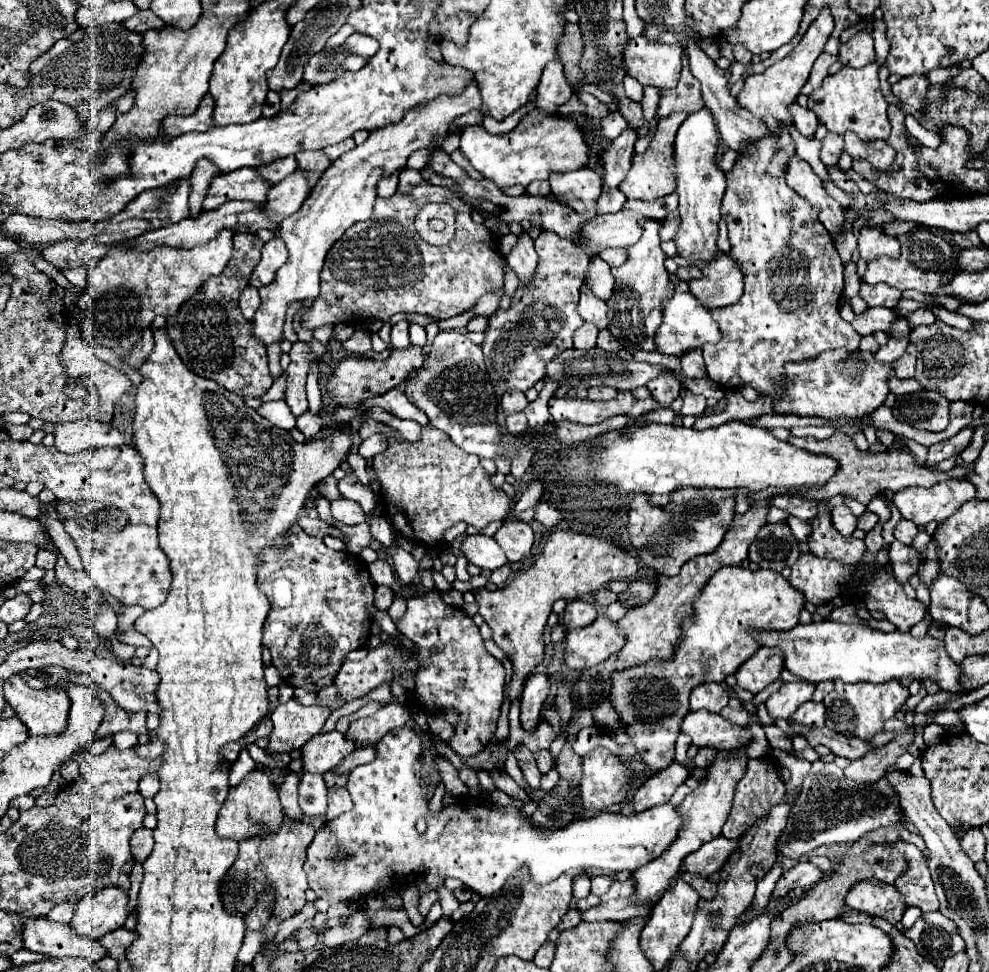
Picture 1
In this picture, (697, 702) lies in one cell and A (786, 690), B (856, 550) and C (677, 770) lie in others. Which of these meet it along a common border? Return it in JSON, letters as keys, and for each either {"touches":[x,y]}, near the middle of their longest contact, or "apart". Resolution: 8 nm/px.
{"A":"apart","B":"apart","C":"apart"}

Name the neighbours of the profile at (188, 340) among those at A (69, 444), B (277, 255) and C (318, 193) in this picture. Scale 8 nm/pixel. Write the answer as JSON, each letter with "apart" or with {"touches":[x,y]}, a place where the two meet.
{"A":"apart","B":{"touches":[256,263]},"C":{"touches":[256,335]}}

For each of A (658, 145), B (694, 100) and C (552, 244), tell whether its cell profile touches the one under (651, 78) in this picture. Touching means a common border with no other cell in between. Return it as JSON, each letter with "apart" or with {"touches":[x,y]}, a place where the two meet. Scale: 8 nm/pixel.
{"A":"apart","B":{"touches":[679,76]},"C":"apart"}

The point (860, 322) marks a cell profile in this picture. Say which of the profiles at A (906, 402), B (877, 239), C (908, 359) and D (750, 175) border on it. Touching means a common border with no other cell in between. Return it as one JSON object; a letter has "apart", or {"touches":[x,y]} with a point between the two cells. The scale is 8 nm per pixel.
{"A":"apart","B":"apart","C":"apart","D":{"touches":[854,329]}}

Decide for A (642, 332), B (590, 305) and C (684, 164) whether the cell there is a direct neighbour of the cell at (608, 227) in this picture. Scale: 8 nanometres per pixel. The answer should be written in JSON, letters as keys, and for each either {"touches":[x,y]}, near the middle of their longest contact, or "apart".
{"A":{"touches":[643,228]},"B":"apart","C":{"touches":[678,200]}}

